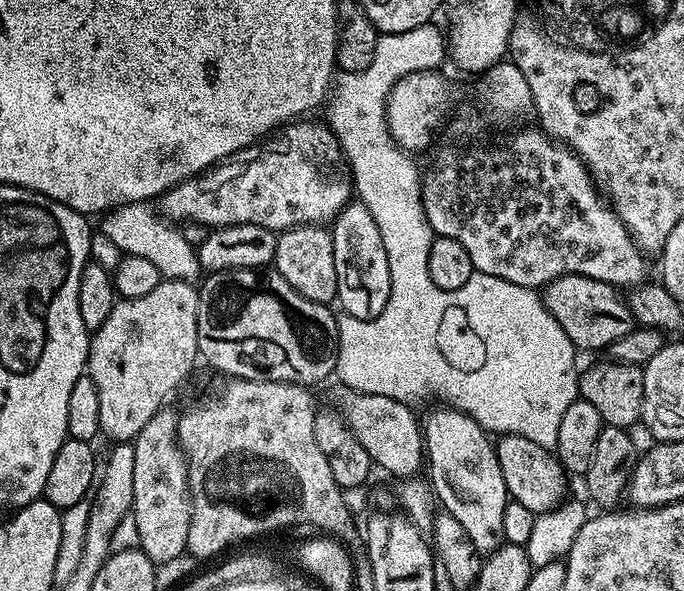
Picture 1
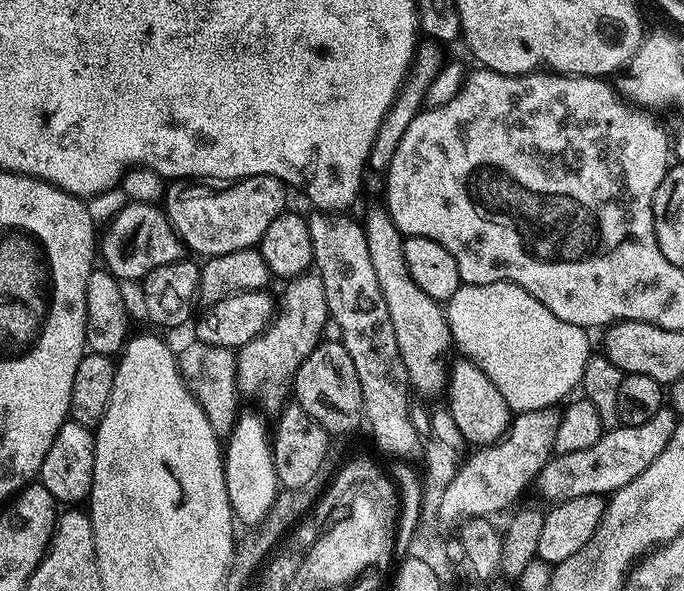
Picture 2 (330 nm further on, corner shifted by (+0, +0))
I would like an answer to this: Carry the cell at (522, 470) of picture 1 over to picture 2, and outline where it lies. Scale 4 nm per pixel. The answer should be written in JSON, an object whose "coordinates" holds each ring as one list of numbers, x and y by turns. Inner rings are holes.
{"coordinates":[[457,358,448,368,448,382,446,385,446,405,454,418,458,430,464,435,465,441,472,446,494,444,504,437,514,415,508,407,506,398,498,394,498,386,482,374,482,370,474,361,467,358]]}

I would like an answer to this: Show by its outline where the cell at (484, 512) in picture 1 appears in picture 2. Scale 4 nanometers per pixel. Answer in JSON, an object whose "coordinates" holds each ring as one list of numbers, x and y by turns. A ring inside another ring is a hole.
{"coordinates":[[383,207,376,208,369,214,368,220,363,221,364,234,368,249,370,250,370,262,374,262,374,274,378,274,378,286,382,286,382,298,386,298,386,310,390,310,390,322,394,326,394,338,398,342,398,350,402,354,402,362,408,371,408,382,413,389,420,392,445,391,448,382,448,368,444,355,452,344,452,329,448,323,445,309,430,294,426,294,414,278,410,278,410,272,404,258,405,237,394,226,394,222,388,216]]}

